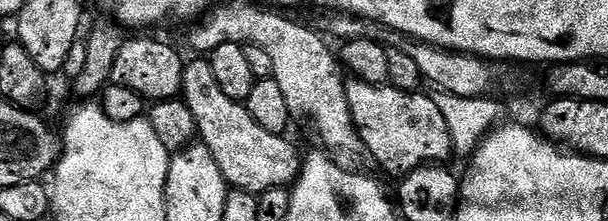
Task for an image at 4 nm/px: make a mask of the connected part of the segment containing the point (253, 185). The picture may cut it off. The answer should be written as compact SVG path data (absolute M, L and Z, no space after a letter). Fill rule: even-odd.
M194 58L198 59L191 62L189 60L185 64L180 98L188 105L188 109L192 109L192 117L196 117L198 126L198 139L209 149L212 157L216 157L216 165L220 165L220 173L224 173L226 184L235 191L247 191L256 196L263 195L268 189L289 188L298 178L298 173L302 169L300 154L298 155L297 149L289 143L289 138L286 135L268 133L268 129L260 129L260 125L256 125L252 113L248 113L246 104L232 101L232 97L227 97L220 89L220 85L216 85L216 76L212 73L209 58Z

